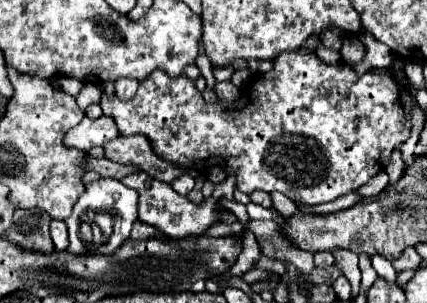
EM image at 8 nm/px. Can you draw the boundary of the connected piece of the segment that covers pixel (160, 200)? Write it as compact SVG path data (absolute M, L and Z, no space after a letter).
M143 172L129 174L123 178L123 182L139 192L139 220L143 224L149 224L171 238L187 238L187 236L201 236L205 234L213 224L219 222L216 214L217 208L222 208L220 200L212 197L205 198L201 204L193 204L187 196L177 194L171 184L151 180L151 176L143 176Z

